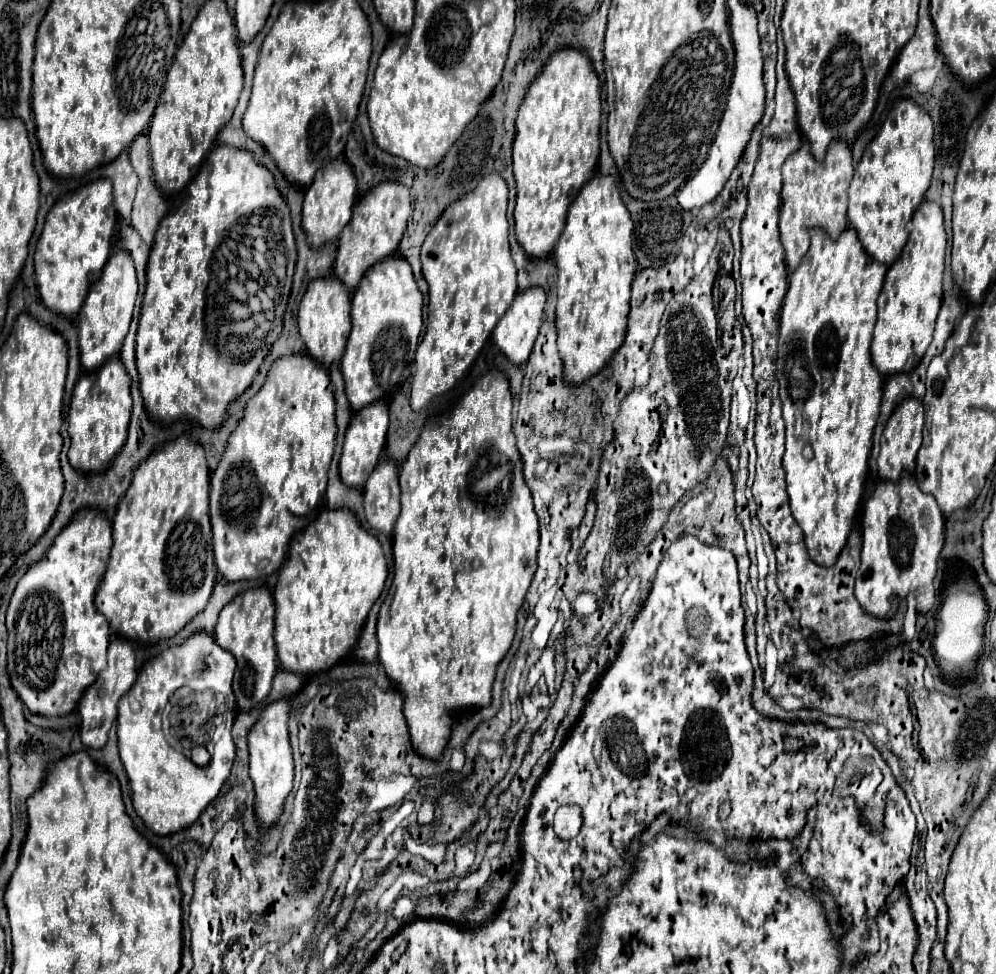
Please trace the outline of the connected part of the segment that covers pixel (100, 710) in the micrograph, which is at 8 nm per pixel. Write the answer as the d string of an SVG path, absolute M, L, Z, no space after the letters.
M116 638L114 642L110 642L108 646L108 664L106 668L98 674L96 682L90 684L80 702L78 702L78 712L82 716L82 724L80 724L80 738L86 746L92 746L92 748L100 748L106 744L106 738L108 738L108 730L112 726L112 722L116 720L116 714L118 714L118 702L120 698L132 688L132 684L136 682L136 662L134 662L134 648L130 642L122 640L122 638Z

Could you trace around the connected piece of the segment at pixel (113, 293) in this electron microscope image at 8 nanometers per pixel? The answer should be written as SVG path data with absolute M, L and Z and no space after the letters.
M114 250L102 268L100 278L92 284L86 294L86 300L76 316L78 320L78 346L80 346L80 362L84 370L96 370L104 360L112 358L120 352L122 340L128 334L128 326L132 320L132 310L138 294L134 260L126 250Z

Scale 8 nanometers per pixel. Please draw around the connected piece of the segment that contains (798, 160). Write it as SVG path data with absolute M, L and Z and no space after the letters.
M834 140L830 142L826 156L822 162L818 162L812 152L808 142L802 142L802 146L786 158L782 166L782 208L780 208L780 242L786 250L786 266L788 272L792 272L802 256L808 252L810 238L808 238L808 228L810 226L820 226L828 230L832 238L838 238L838 234L848 226L846 220L846 202L848 202L848 186L852 180L854 172L854 162L852 162L852 152L846 140Z

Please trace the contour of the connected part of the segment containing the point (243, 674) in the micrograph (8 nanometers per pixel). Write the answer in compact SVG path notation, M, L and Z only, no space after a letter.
M266 586L250 588L242 594L238 594L232 602L228 602L216 624L214 640L218 646L228 650L236 658L234 696L238 702L238 710L254 708L268 696L268 692L272 688L272 676L278 668L276 646L274 646L274 598L272 598L272 592Z

